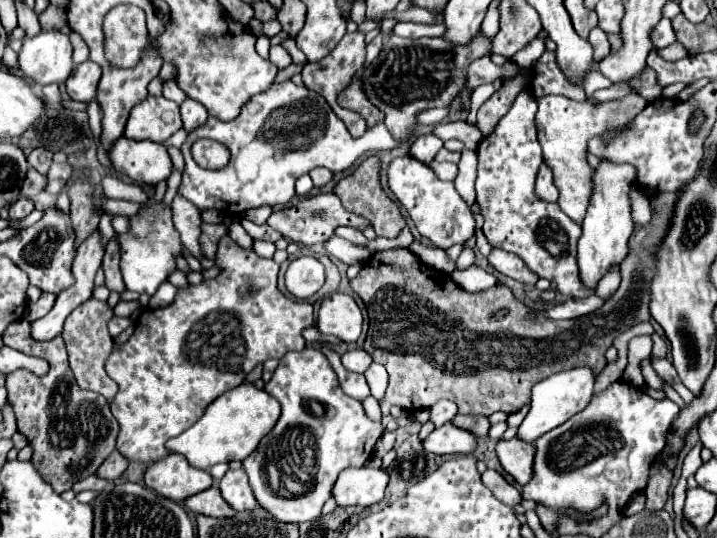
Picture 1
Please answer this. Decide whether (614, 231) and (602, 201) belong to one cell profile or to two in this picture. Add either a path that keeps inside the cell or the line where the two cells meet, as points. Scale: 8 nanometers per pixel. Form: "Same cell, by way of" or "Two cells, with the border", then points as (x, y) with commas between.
Same cell, by way of (612, 214)

